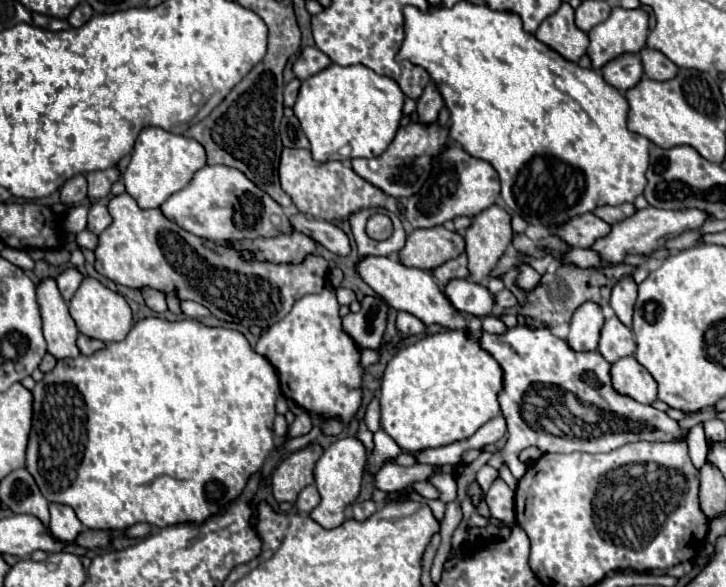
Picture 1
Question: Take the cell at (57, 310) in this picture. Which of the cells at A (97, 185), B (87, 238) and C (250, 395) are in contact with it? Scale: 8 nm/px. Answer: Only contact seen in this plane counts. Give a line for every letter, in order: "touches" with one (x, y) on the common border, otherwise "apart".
A: apart
B: apart
C: touches (68, 357)

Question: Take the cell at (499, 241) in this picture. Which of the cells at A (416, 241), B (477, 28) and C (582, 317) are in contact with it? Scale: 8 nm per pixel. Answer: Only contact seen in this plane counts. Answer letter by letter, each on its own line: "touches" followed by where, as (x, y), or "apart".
A: touches (465, 241)
B: touches (506, 207)
C: apart

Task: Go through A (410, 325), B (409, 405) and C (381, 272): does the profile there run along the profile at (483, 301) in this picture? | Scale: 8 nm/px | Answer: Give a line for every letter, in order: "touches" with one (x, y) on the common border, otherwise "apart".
A: apart
B: touches (473, 314)
C: touches (451, 302)

